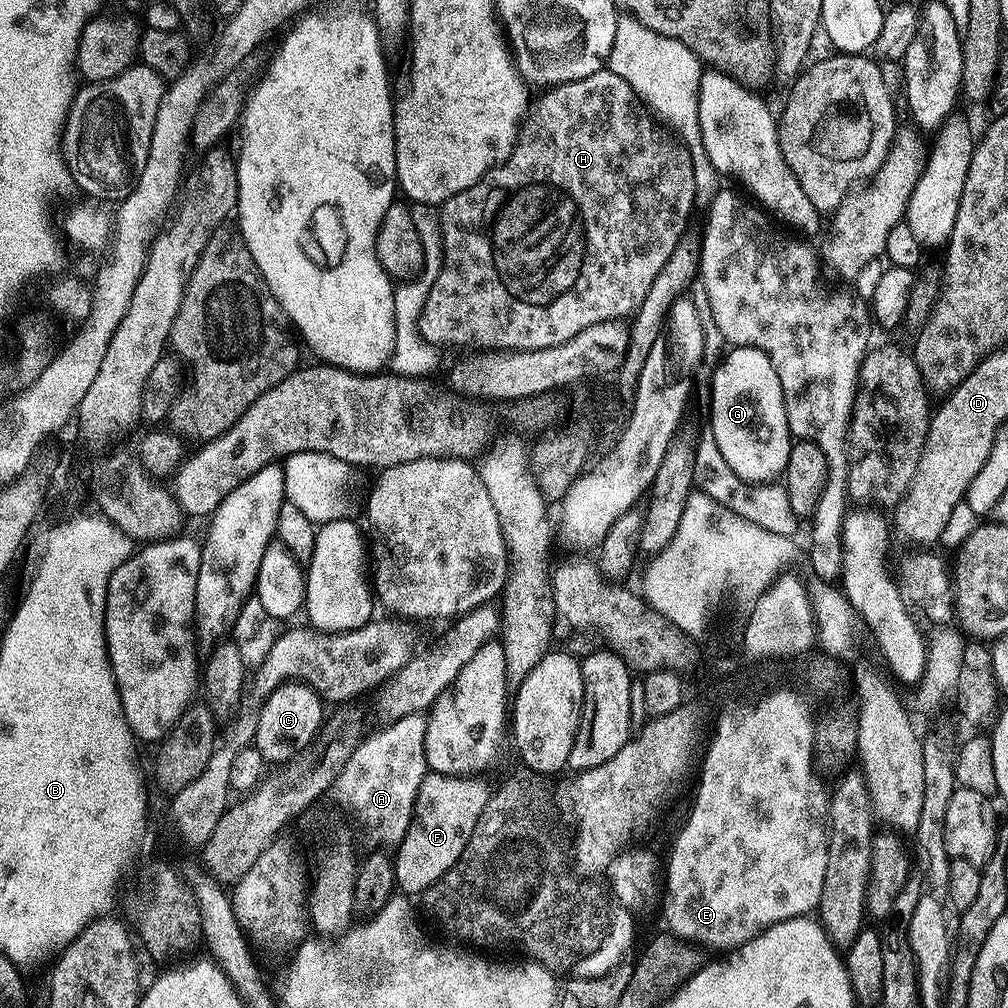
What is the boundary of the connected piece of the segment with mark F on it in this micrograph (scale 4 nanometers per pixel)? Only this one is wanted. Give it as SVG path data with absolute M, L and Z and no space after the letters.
M434 771L424 777L416 812L394 852L396 887L405 897L416 898L427 892L459 862L490 797L489 791L474 783Z

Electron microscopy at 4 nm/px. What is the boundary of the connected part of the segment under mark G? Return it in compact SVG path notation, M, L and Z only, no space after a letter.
M732 348L729 356L716 368L716 373L710 376L712 403L712 422L710 428L714 439L727 465L741 479L749 484L772 482L783 473L788 465L790 450L794 446L794 437L788 428L786 406L782 394L782 382L778 382L778 374L770 362L770 358L757 348Z

